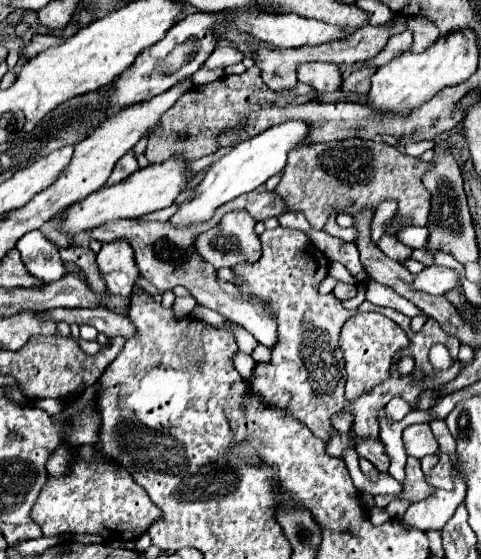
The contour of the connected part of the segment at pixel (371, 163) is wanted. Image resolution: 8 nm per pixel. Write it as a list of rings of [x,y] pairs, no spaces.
[[[341,140],[341,142],[329,142],[329,144],[309,144],[309,146],[299,146],[291,154],[291,170],[283,170],[283,178],[277,184],[275,192],[289,204],[289,210],[293,212],[305,212],[307,220],[321,230],[325,226],[325,220],[329,218],[331,210],[337,208],[339,212],[355,214],[363,208],[375,210],[381,200],[397,200],[399,210],[397,218],[407,216],[413,226],[425,226],[429,218],[429,208],[431,208],[431,196],[421,184],[423,172],[431,168],[431,162],[419,162],[417,158],[401,154],[397,148],[385,144],[385,142],[375,142],[375,140]]]

